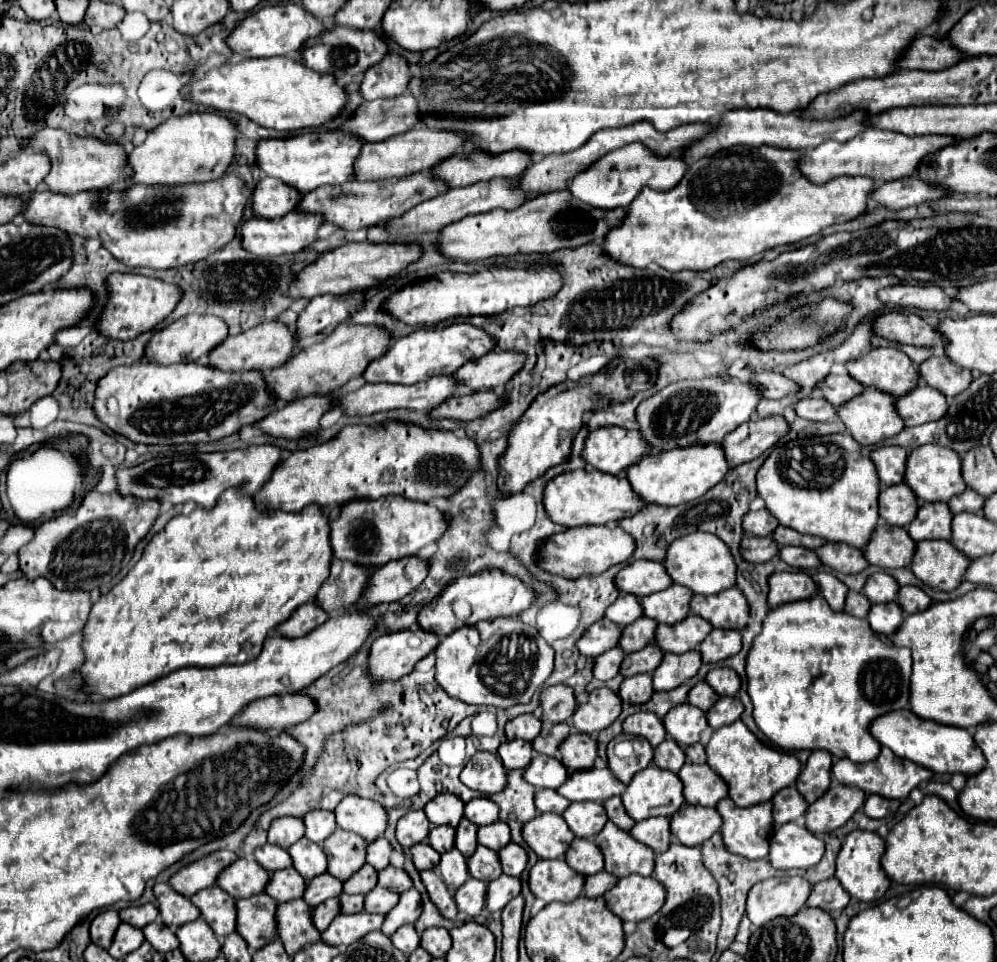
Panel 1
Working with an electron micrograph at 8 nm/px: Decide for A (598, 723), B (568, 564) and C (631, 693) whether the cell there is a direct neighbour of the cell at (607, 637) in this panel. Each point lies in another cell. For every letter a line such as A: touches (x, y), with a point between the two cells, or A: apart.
A: apart
B: apart
C: apart

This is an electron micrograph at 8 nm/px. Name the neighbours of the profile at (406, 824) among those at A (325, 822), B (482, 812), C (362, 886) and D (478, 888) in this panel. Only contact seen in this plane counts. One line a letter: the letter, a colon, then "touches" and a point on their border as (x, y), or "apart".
A: apart
B: apart
C: apart
D: apart

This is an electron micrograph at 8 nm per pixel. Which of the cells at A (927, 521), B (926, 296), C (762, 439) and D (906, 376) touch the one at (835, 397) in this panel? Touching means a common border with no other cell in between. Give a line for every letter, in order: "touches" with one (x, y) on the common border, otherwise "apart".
A: apart
B: apart
C: apart
D: touches (857, 380)

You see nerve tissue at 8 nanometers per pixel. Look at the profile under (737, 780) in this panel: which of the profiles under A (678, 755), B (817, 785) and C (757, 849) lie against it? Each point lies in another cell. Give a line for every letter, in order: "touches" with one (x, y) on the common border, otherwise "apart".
A: apart
B: touches (798, 775)
C: touches (749, 806)

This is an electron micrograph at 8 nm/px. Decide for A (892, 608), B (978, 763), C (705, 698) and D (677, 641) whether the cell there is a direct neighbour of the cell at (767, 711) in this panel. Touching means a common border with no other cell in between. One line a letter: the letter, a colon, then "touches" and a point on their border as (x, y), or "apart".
A: touches (876, 629)
B: touches (877, 718)
C: apart
D: apart

